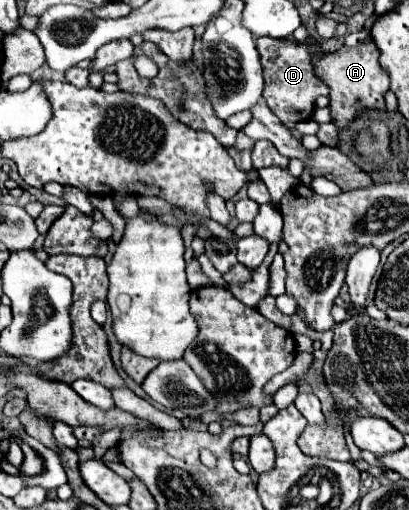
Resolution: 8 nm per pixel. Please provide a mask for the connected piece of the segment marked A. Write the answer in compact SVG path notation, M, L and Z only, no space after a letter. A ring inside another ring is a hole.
M372 37L362 41L356 47L340 47L334 53L326 53L320 59L314 59L316 73L328 83L330 87L330 109L332 109L332 121L338 127L346 127L348 121L354 119L358 109L362 107L376 107L384 109L384 91L390 87L390 75L382 71L380 65L380 51Z

